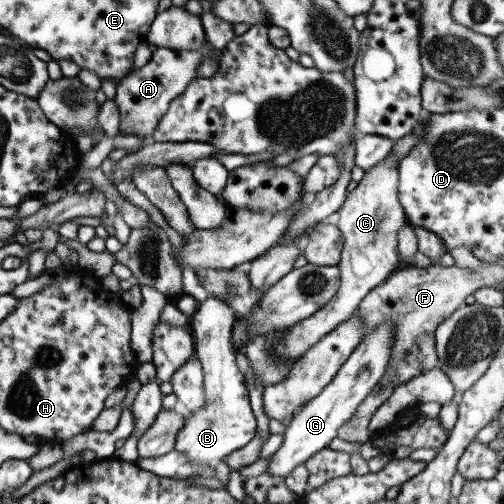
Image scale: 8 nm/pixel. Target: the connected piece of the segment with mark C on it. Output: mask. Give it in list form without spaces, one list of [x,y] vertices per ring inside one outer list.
[[[389,155],[377,162],[364,173],[358,186],[348,193],[345,203],[340,207],[337,227],[344,235],[344,248],[340,262],[341,284],[337,293],[311,317],[293,325],[286,334],[273,344],[273,352],[279,358],[297,360],[308,352],[334,328],[346,322],[357,310],[360,301],[379,284],[382,284],[400,264],[398,250],[399,230],[406,224],[404,207],[398,200],[399,162],[387,161]]]

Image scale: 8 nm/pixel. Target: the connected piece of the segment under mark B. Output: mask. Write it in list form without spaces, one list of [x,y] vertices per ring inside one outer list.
[[[208,294],[203,303],[198,303],[190,316],[190,329],[195,340],[195,352],[204,371],[206,404],[199,412],[186,412],[185,425],[178,433],[175,448],[188,455],[193,463],[214,466],[216,478],[225,483],[231,469],[221,460],[236,449],[246,446],[257,434],[256,417],[250,407],[250,399],[244,375],[236,363],[237,351],[232,344],[233,327],[237,318],[228,299],[219,299]]]

